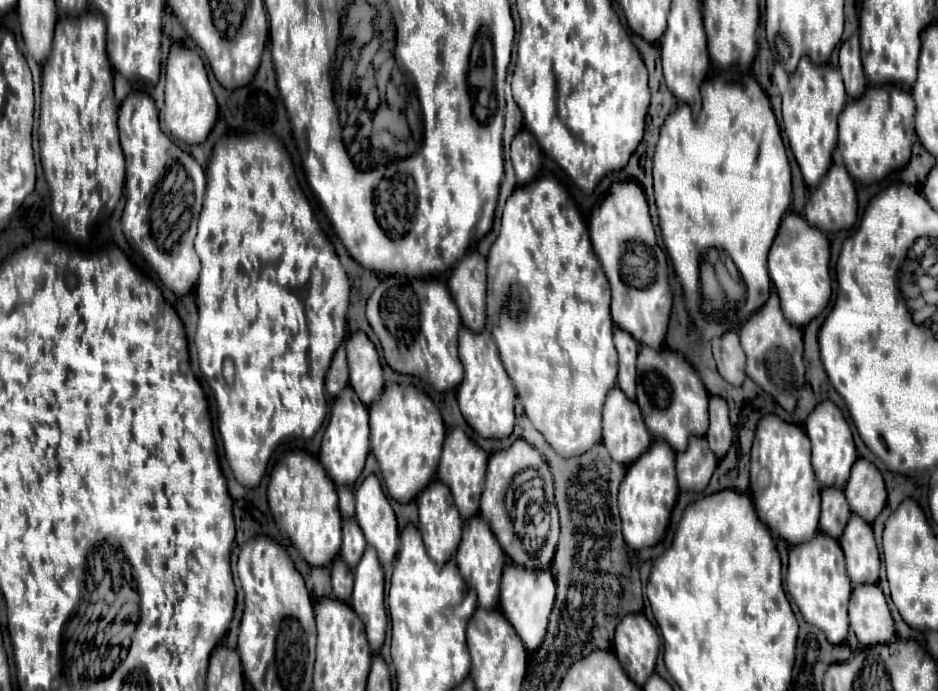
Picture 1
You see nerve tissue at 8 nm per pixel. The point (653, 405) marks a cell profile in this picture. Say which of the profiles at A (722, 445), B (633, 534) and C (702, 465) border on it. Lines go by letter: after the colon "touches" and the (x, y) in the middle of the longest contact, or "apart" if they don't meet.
A: touches (708, 416)
B: touches (666, 443)
C: touches (688, 443)

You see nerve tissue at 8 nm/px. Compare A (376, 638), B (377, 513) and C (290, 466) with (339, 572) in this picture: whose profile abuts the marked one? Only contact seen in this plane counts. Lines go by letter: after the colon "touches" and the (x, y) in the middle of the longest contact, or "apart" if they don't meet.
A: touches (352, 587)
B: apart
C: touches (332, 561)

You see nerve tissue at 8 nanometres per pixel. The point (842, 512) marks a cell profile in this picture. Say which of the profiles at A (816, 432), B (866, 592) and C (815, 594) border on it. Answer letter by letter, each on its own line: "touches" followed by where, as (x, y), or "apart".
A: touches (833, 487)
B: apart
C: touches (828, 536)

